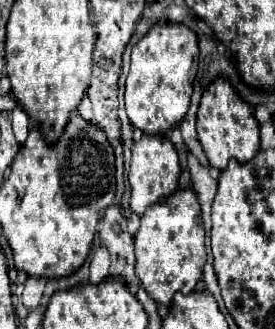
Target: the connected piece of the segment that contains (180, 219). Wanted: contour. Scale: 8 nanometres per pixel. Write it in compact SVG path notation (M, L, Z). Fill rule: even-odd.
M192 187L176 189L170 197L160 199L156 205L146 209L140 217L140 229L134 237L136 249L136 273L156 303L170 305L176 291L194 291L202 277L202 265L206 261L204 251L204 227L198 195Z

